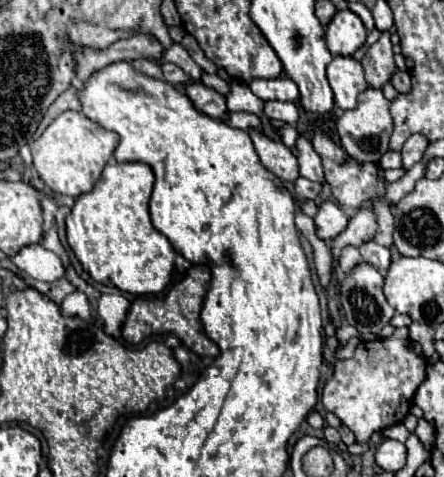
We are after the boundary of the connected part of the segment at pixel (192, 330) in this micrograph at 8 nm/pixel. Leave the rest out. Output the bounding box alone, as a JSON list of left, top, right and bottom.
[122,265,220,357]

